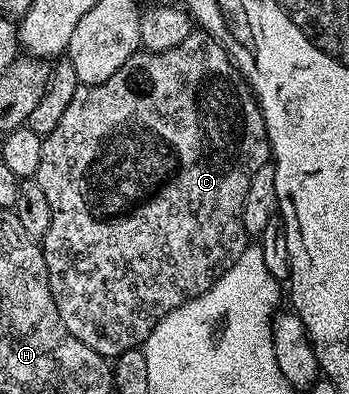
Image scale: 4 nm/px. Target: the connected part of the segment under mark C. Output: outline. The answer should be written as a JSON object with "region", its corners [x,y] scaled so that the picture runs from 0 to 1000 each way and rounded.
{"region":[[[553,74],[519,112],[499,114],[496,122],[473,129],[404,124],[367,147],[361,165],[350,165],[350,175],[338,175],[338,185],[327,185],[327,195],[315,195],[281,216],[229,218],[201,254],[201,269],[189,277],[189,289],[178,294],[178,307],[166,307],[163,322],[143,340],[123,345],[123,358],[120,409],[109,409],[109,429],[97,452],[109,459],[109,470],[120,470],[120,490],[132,490],[132,510],[143,510],[143,541],[149,543],[143,581],[132,581],[120,609],[143,744],[155,754],[155,774],[166,774],[166,794],[172,797],[178,825],[189,825],[189,835],[201,835],[201,845],[212,845],[212,855],[223,855],[223,865],[235,865],[235,876],[258,876],[258,886],[269,886],[269,896],[301,906],[330,906],[398,883],[413,863],[421,860],[424,848],[447,832],[453,815],[464,805],[476,805],[490,789],[519,779],[524,769],[539,769],[547,759],[562,759],[570,749],[605,734],[662,683],[670,662],[699,637],[699,629],[713,624],[716,602],[705,594],[693,571],[693,520],[705,510],[705,480],[716,480],[716,449],[728,449],[728,439],[739,439],[739,429],[771,411],[768,340],[762,338],[756,299],[745,284],[742,266],[734,261],[734,246],[725,241],[719,221],[711,218],[696,188],[682,178],[668,142],[645,129],[642,117],[610,99],[599,81],[582,74]]]}

